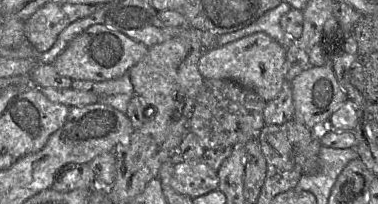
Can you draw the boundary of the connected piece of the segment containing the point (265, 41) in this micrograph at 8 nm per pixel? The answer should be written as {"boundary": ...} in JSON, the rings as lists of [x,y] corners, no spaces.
{"boundary":[[[257,32],[203,52],[199,72],[204,79],[227,79],[237,82],[269,102],[280,94],[290,65],[286,49],[269,35]]]}

